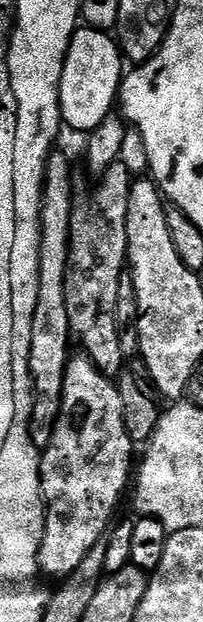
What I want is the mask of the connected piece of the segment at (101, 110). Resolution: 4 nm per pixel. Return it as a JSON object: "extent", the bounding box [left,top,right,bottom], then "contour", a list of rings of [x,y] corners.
{"extent":[60,26,124,134],"contour":[[[87,26],[77,27],[71,38],[71,45],[68,47],[67,58],[60,79],[61,121],[67,127],[69,124],[74,131],[87,134],[94,131],[102,121],[109,119],[108,100],[112,100],[116,96],[116,87],[122,80],[122,66],[124,66],[124,59],[119,43],[107,31]]]}

